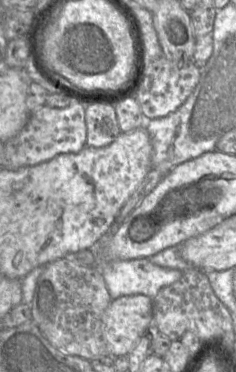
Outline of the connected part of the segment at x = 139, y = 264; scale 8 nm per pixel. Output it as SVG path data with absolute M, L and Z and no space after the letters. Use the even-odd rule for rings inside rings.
M149 258L131 260L110 260L99 262L99 269L103 275L111 299L125 295L143 294L153 299L159 290L176 282L182 276L179 269L164 268L152 263Z

